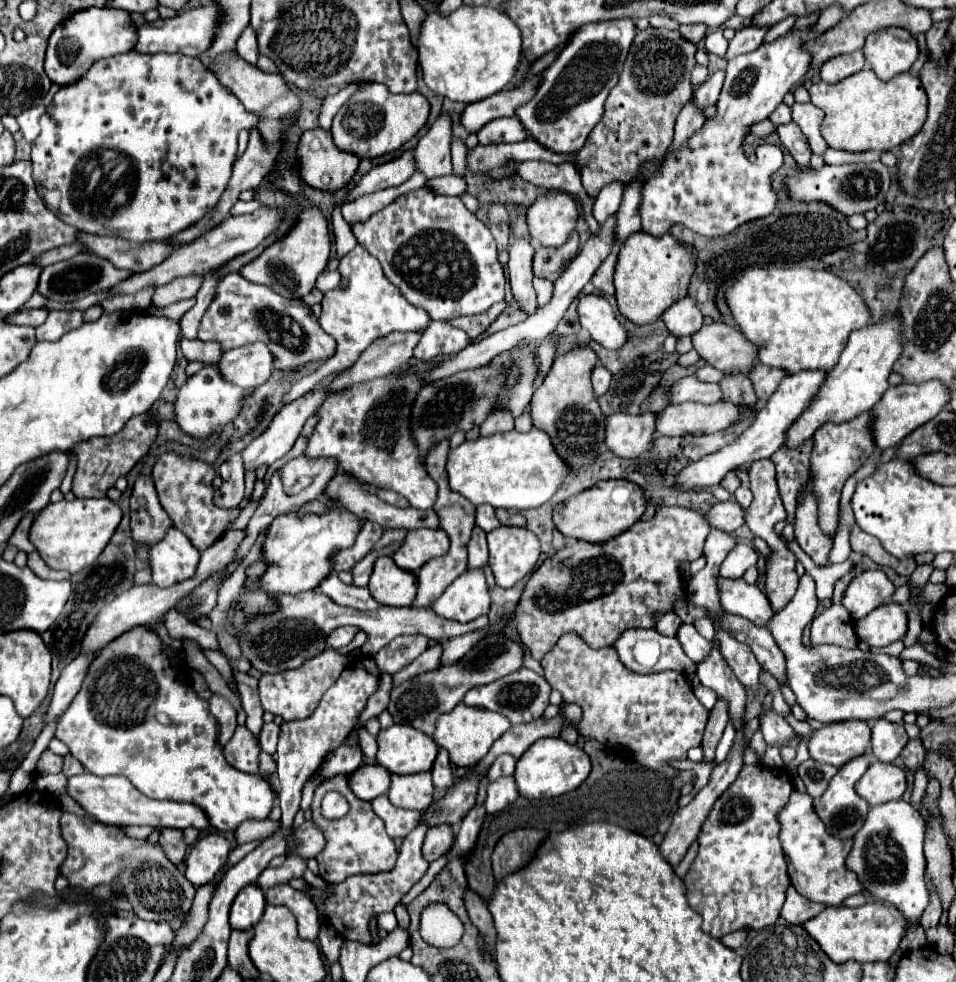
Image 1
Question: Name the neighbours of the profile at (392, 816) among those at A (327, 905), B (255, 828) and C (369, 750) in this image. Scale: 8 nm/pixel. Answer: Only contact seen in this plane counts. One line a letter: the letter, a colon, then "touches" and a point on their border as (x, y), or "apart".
A: touches (411, 830)
B: apart
C: apart

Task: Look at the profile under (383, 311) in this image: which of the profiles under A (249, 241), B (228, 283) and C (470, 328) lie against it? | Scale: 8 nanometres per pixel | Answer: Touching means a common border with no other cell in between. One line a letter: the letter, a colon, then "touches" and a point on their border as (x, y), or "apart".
A: apart
B: touches (331, 337)
C: apart

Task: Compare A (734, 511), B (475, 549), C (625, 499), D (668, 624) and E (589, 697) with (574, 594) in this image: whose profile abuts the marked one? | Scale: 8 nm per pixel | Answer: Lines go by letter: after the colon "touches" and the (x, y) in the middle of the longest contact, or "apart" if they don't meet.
A: touches (707, 522)
B: apart
C: touches (605, 540)
D: touches (659, 613)
E: touches (580, 638)

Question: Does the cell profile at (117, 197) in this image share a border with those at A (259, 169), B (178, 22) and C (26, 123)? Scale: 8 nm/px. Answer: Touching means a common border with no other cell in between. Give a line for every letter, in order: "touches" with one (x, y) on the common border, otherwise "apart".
A: touches (214, 205)
B: touches (167, 53)
C: touches (39, 126)

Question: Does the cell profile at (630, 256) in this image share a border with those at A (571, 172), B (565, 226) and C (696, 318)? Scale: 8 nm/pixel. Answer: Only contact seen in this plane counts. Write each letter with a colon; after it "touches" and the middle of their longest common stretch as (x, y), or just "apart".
A: apart
B: apart
C: touches (672, 304)

